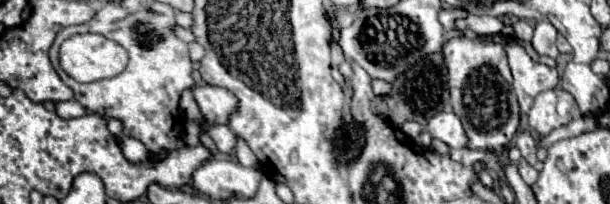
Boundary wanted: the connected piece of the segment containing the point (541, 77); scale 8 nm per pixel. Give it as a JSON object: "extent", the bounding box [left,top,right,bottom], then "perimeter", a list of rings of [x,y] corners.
{"extent":[494,34,558,114],"perimeter":[[[494,34],[494,40],[502,42],[506,46],[520,112],[526,114],[532,108],[532,102],[540,92],[556,88],[558,72],[556,72],[556,68],[548,68],[546,64],[534,62],[522,46],[508,46],[506,38],[502,34]]]}

